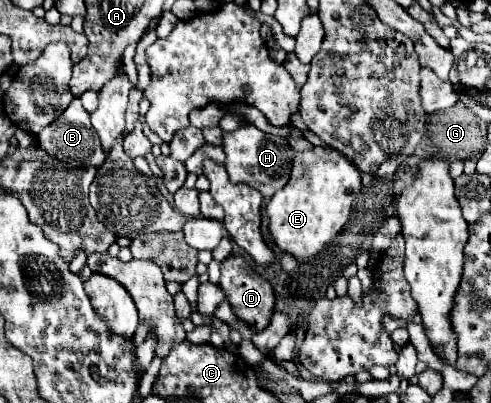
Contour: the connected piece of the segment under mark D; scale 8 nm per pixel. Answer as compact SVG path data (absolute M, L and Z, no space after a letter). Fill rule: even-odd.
M229 256L223 264L221 264L221 280L219 286L225 294L225 300L229 302L233 314L237 318L241 318L245 324L249 324L255 332L263 330L269 322L271 322L271 314L275 308L275 294L271 284L257 272L253 272L253 268L241 258L241 256Z

